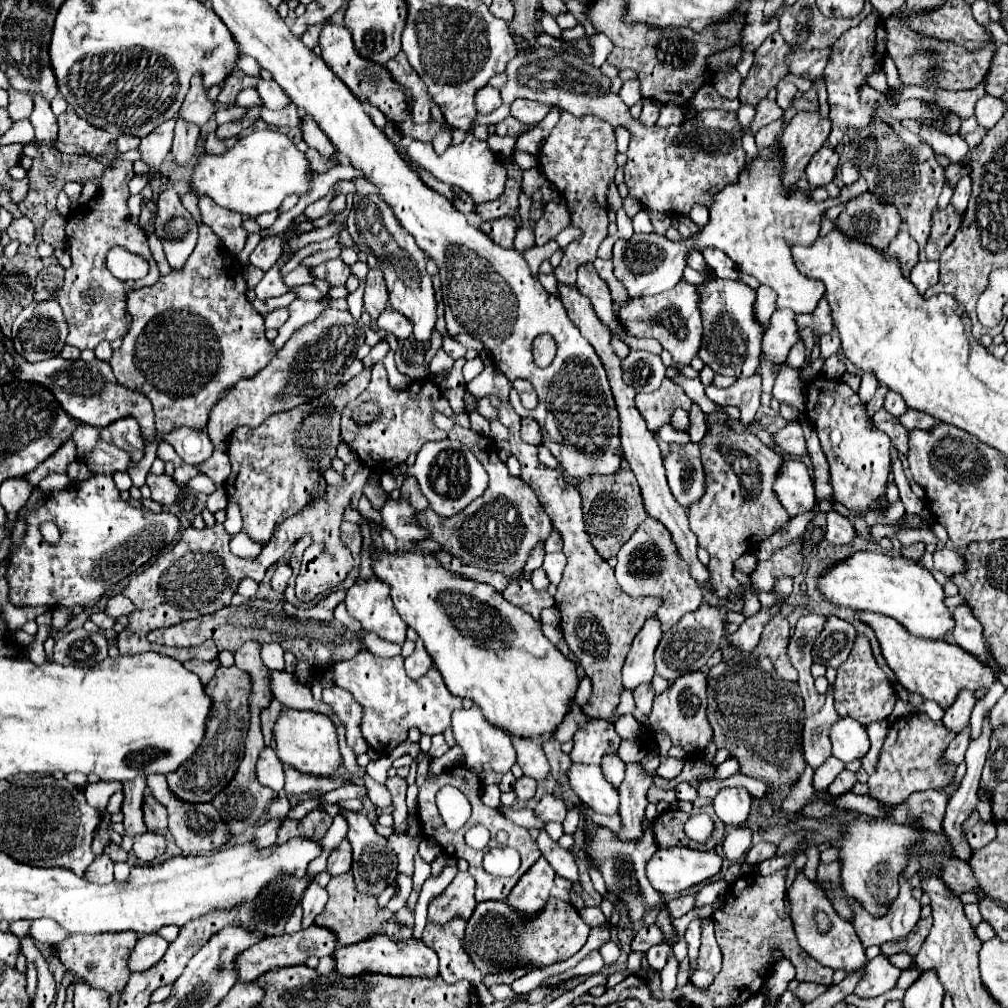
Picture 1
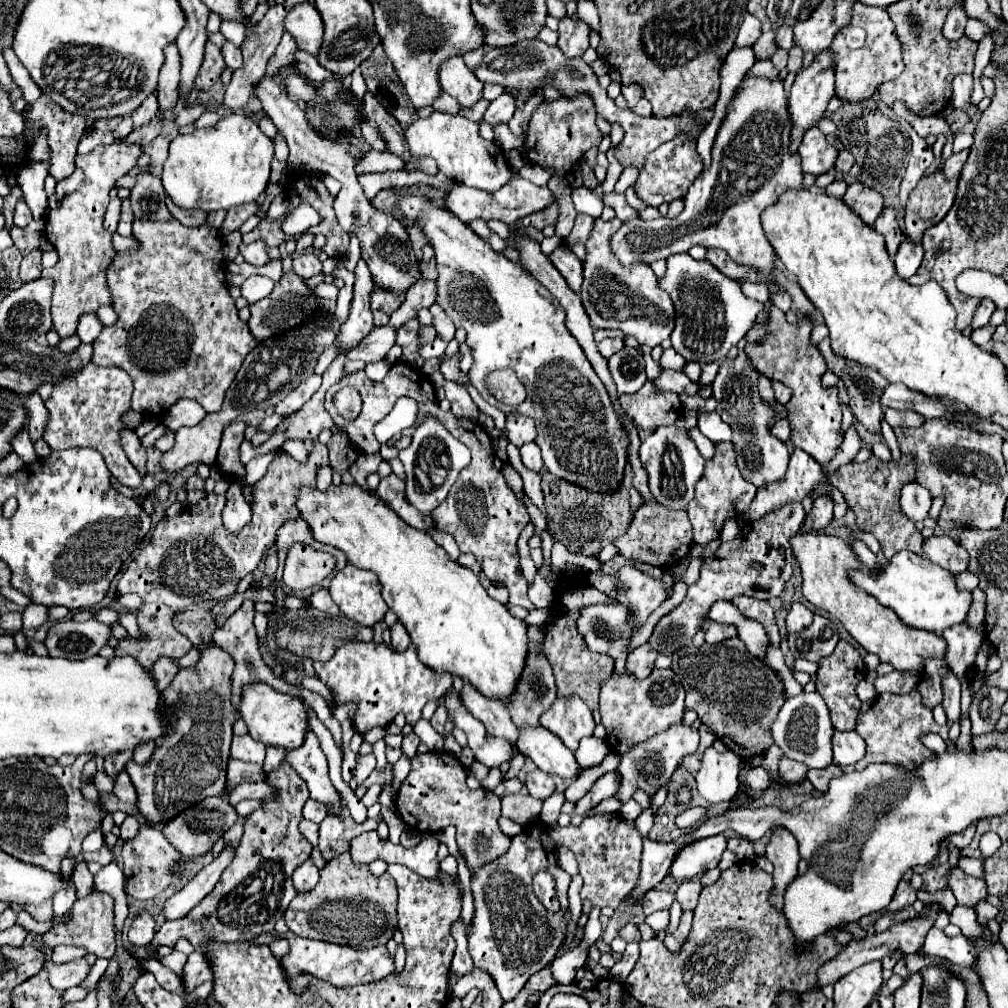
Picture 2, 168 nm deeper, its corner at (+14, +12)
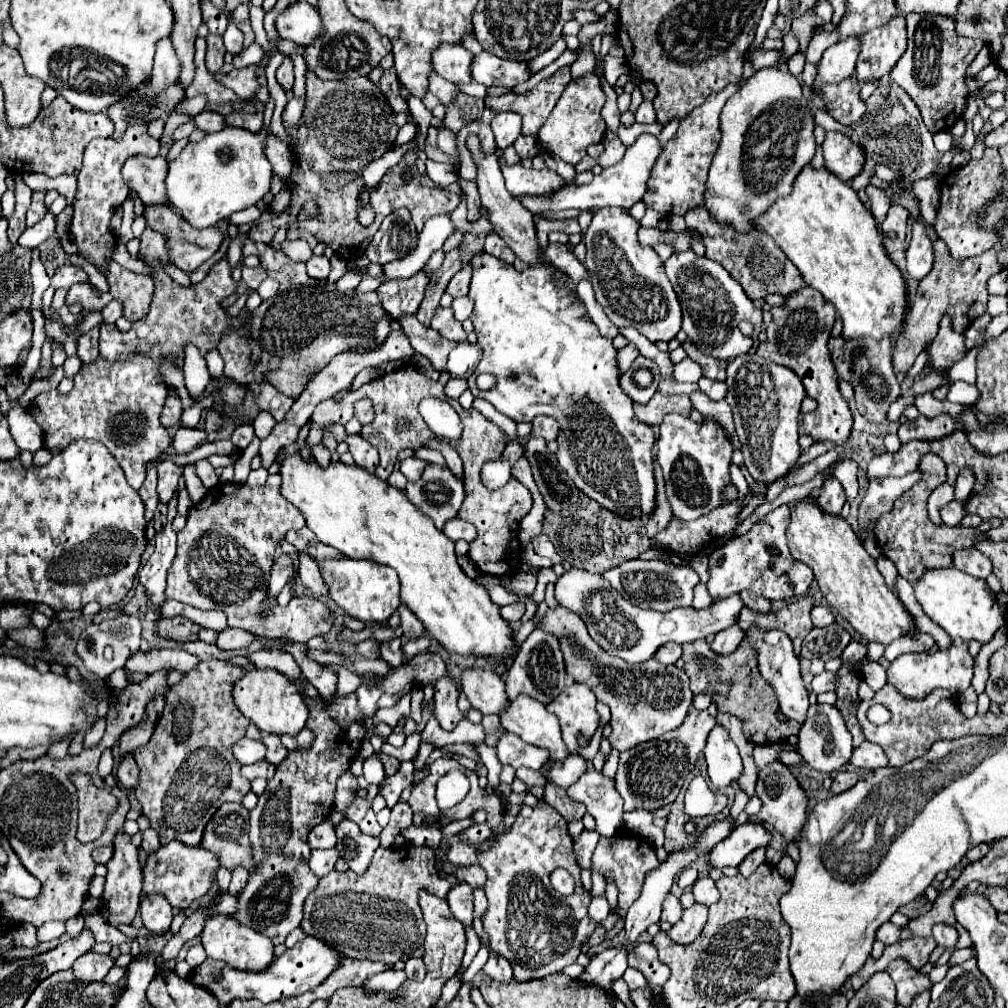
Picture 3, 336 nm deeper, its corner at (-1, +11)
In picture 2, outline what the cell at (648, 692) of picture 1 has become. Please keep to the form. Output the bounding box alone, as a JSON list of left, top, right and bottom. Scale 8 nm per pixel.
[626,643,658,679]

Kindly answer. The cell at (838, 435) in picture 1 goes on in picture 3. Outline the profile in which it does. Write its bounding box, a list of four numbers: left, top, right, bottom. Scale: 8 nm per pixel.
[757,286,853,446]

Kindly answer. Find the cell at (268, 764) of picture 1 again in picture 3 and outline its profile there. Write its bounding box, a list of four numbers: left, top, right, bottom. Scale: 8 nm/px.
[233,738,267,764]

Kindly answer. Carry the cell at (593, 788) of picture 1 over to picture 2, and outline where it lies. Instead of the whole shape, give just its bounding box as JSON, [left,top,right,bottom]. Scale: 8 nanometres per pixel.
[516,727,580,781]

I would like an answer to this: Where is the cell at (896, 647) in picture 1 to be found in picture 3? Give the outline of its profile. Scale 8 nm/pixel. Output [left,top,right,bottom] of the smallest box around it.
[787,502,917,646]

